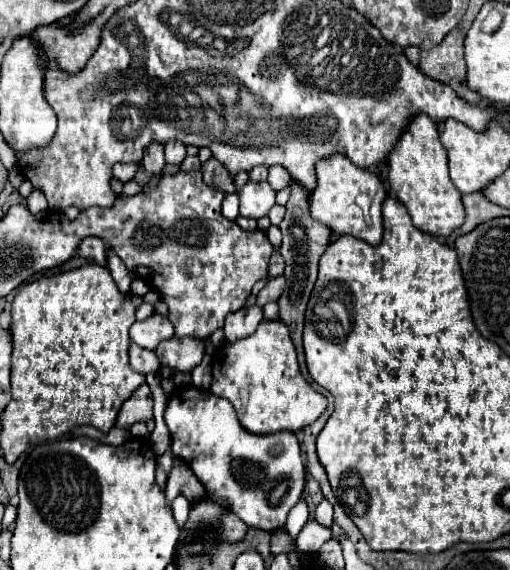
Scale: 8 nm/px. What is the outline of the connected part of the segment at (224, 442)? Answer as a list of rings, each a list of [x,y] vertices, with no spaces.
[[[194,386],[180,388],[170,396],[164,410],[164,420],[172,436],[172,452],[192,468],[192,472],[204,484],[210,500],[222,506],[228,504],[228,508],[250,528],[276,532],[286,524],[288,512],[302,498],[306,486],[306,466],[294,432],[276,432],[268,436],[250,434],[246,428],[240,426],[236,410],[228,400]]]

